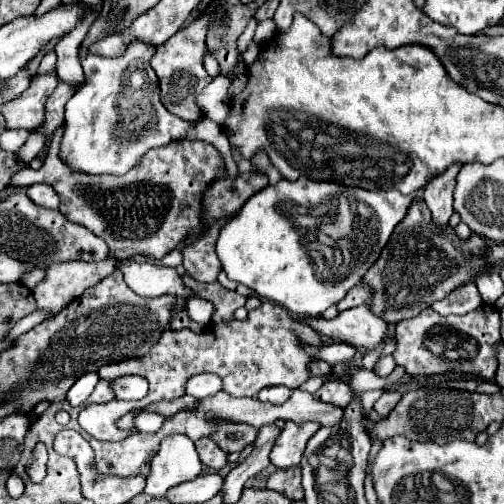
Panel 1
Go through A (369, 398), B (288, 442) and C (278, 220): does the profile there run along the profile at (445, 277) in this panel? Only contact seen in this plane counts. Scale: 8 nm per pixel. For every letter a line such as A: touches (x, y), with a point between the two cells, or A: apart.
A: apart
B: apart
C: touches (390, 236)

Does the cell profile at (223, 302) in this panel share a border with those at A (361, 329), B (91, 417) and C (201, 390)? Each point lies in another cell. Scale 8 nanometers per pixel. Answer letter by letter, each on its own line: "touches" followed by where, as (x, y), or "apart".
A: apart
B: touches (222, 323)
C: apart

